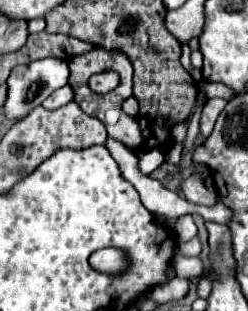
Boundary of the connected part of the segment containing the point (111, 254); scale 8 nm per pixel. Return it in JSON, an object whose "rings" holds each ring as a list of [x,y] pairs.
{"rings":[[[107,247],[107,249],[99,249],[93,253],[93,257],[89,259],[89,265],[101,273],[125,273],[125,269],[129,267],[129,257],[125,251],[117,249],[117,247]]]}

